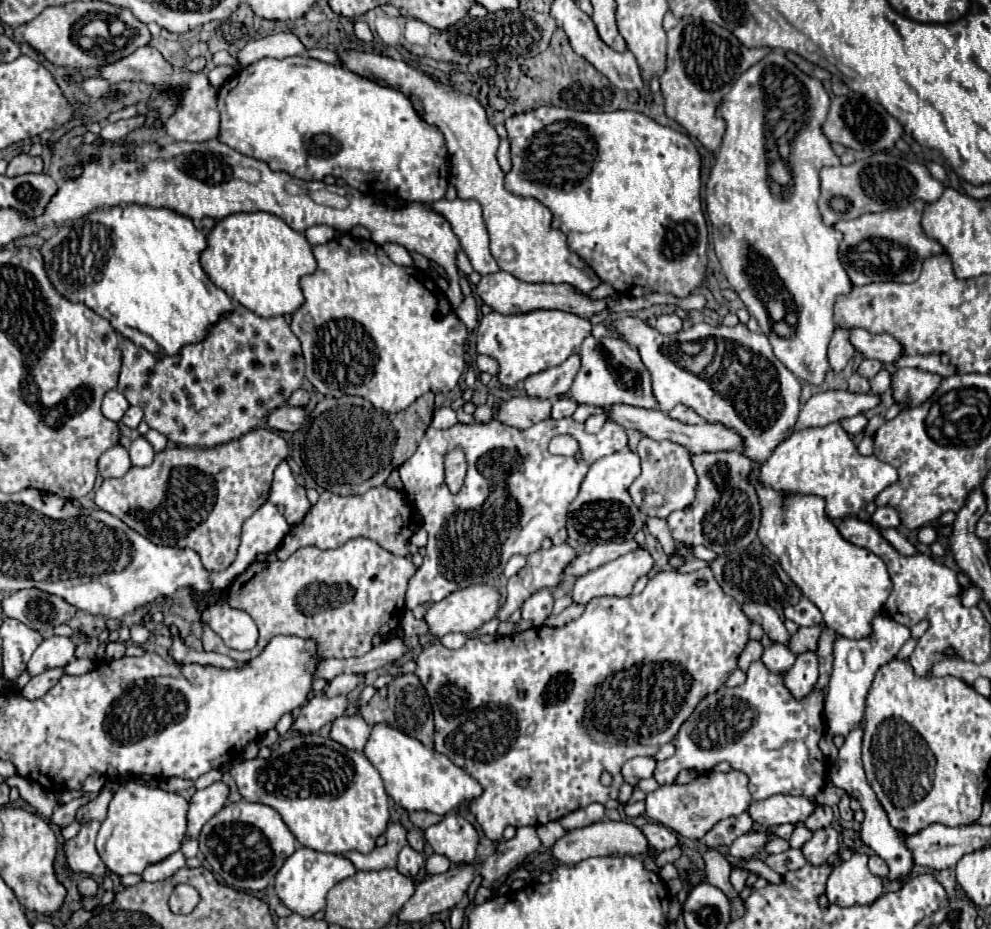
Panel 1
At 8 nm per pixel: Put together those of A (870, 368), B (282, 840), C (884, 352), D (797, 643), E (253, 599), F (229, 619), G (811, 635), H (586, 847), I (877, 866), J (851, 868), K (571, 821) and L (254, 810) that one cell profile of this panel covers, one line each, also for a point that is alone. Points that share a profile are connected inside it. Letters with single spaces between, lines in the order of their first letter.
A
B L
C
D G
E
F
H
I
J
K

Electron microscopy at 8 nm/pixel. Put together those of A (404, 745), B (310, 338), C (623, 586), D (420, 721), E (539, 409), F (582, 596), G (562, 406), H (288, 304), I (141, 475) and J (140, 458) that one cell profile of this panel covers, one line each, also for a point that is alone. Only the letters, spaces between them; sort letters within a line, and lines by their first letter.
A
B
C F
D
E
G
H
I
J

